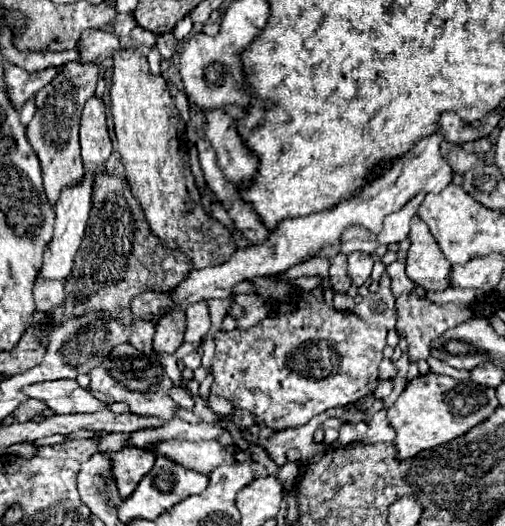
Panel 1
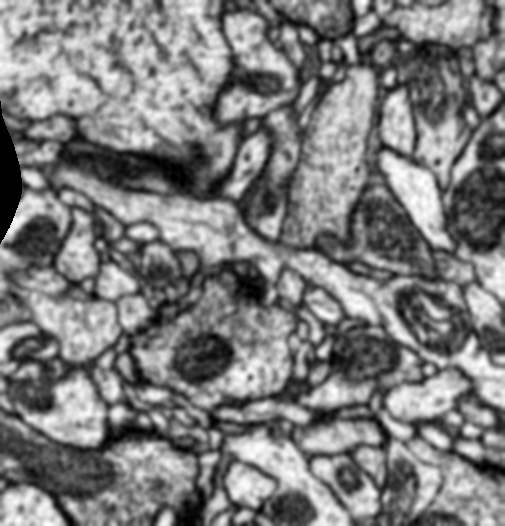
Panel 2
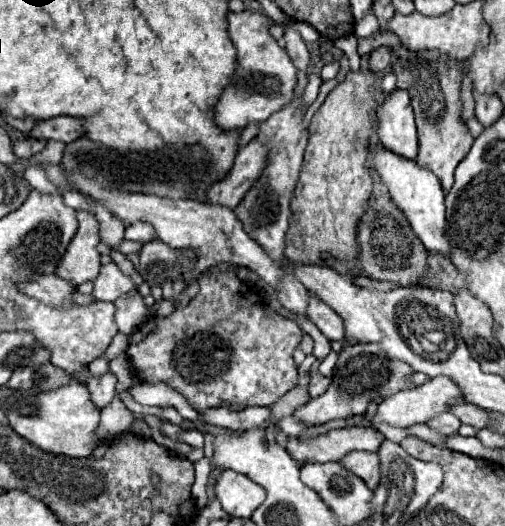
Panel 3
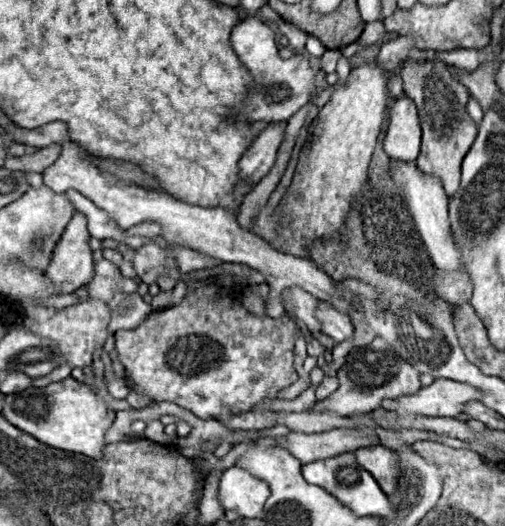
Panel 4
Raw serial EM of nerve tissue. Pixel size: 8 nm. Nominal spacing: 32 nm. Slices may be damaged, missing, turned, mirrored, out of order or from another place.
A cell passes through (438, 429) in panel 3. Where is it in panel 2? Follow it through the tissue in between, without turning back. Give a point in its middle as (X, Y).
(451, 420)

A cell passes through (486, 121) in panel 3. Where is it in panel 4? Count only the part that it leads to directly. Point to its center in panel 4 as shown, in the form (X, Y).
(481, 84)

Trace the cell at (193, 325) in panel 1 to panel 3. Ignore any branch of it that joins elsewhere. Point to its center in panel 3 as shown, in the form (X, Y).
(266, 212)

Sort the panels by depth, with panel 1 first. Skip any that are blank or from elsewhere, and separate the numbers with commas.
1, 4, 2, 3

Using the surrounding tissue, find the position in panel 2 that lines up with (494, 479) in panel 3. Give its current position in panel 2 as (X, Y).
(493, 484)

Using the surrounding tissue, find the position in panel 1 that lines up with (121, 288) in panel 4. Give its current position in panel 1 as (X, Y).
(381, 289)

